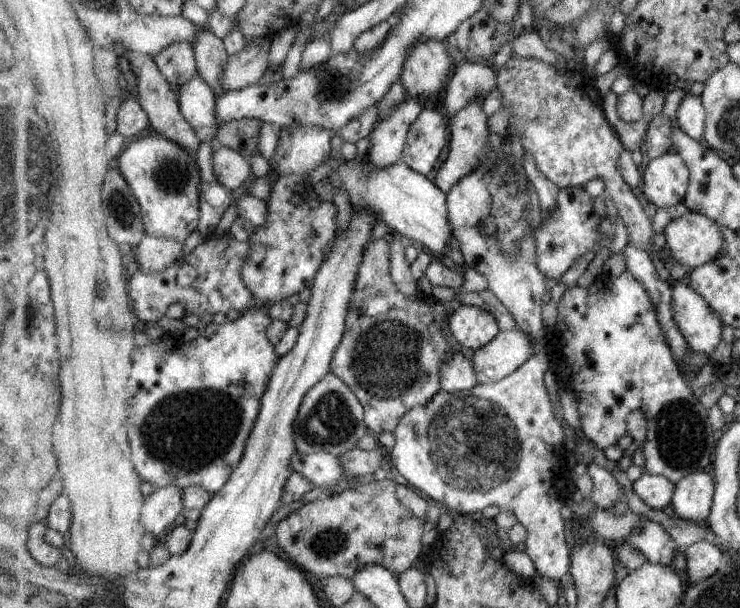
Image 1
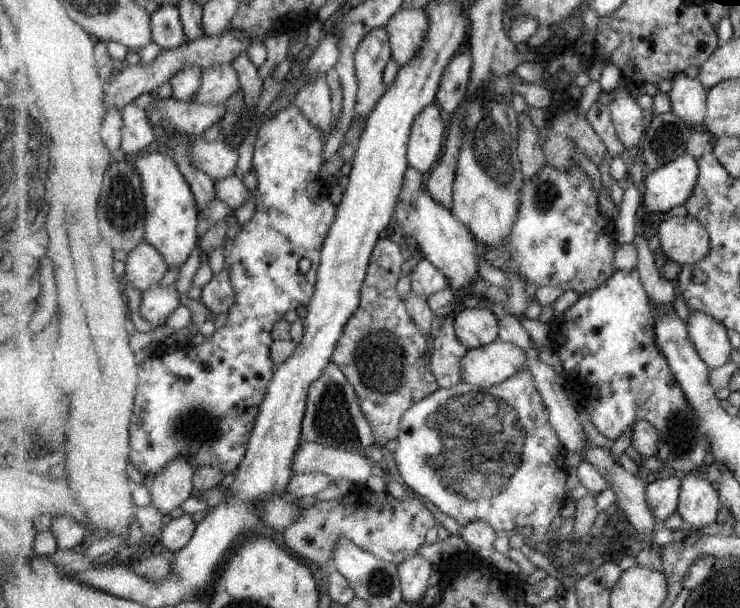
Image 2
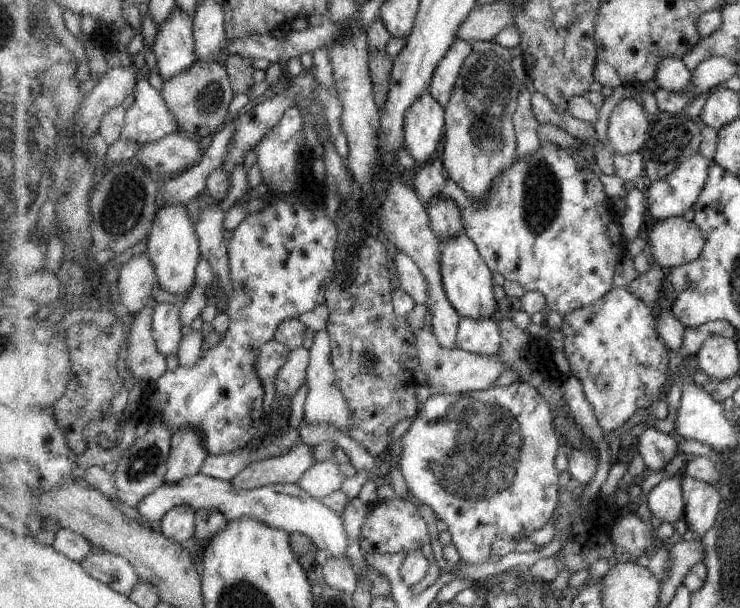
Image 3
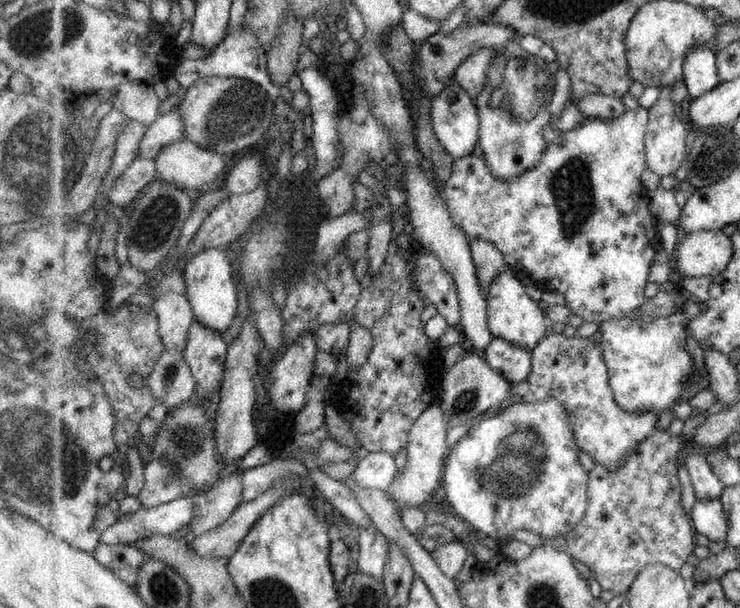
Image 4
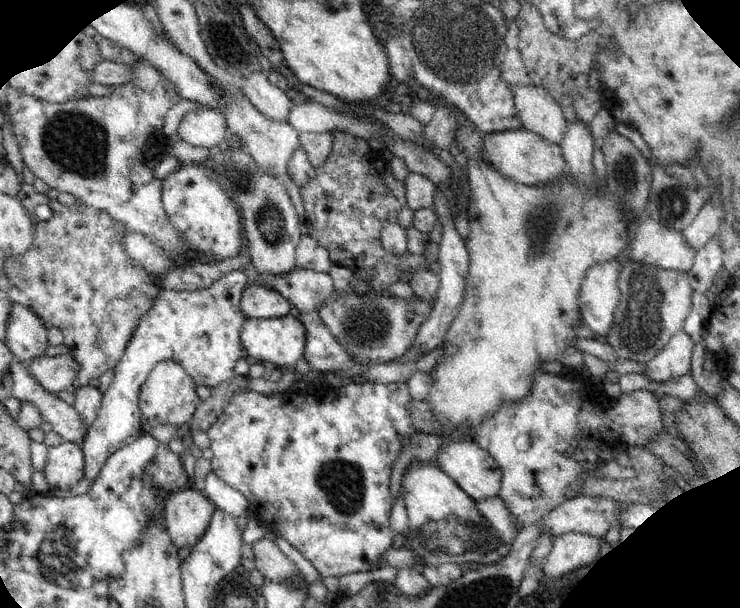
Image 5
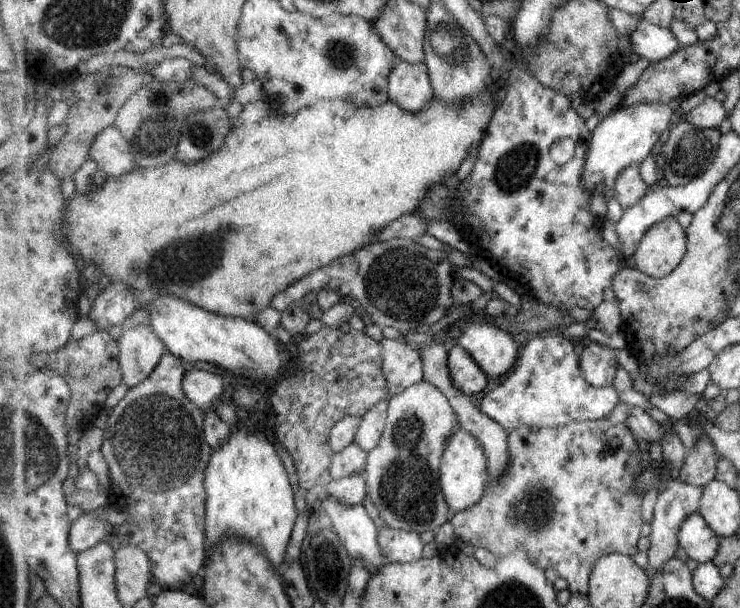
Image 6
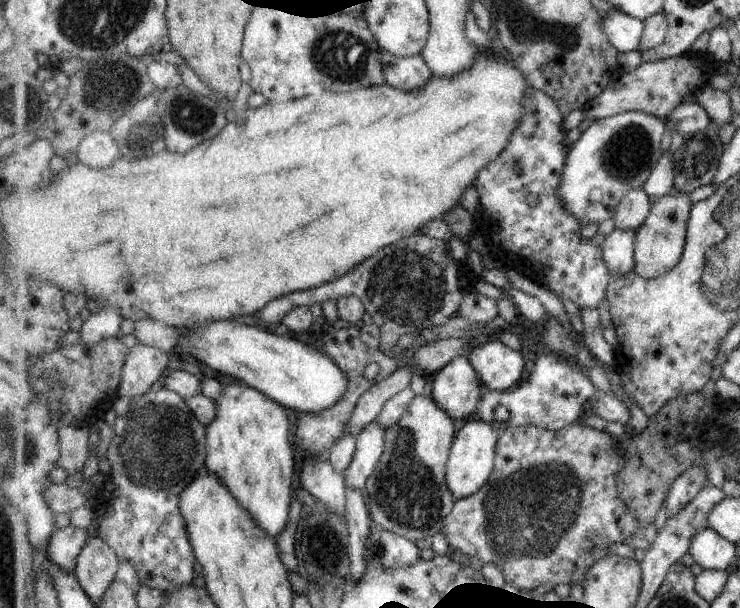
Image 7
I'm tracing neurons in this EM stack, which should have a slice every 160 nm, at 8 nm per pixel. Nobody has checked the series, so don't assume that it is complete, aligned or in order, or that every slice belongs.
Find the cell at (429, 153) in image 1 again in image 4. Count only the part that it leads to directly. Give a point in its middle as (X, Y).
(455, 116)

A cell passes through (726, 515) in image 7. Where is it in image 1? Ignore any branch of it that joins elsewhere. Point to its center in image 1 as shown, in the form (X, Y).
(694, 497)

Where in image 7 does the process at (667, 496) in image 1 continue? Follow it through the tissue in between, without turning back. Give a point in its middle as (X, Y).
(712, 552)

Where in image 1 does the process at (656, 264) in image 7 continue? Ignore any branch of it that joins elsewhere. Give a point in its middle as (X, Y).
(695, 240)

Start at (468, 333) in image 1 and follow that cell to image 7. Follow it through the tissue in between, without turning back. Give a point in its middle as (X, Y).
(459, 388)

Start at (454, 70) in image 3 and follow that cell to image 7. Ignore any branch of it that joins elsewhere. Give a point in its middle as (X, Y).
(399, 16)

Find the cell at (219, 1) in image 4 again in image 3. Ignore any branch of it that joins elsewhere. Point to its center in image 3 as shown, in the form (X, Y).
(174, 44)

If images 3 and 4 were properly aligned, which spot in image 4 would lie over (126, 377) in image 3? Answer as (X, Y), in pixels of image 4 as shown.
(162, 385)

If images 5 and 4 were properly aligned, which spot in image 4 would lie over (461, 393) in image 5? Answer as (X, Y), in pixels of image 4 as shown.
(410, 176)

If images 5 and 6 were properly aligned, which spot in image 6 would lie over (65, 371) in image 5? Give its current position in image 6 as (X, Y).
(664, 438)

